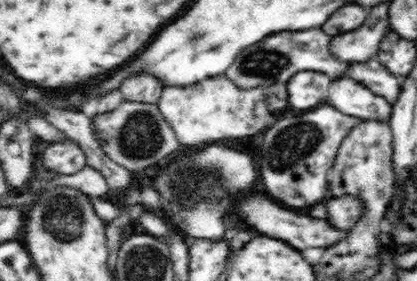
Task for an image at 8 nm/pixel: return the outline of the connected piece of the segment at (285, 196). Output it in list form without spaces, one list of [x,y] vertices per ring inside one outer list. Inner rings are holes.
[[[323,104],[307,114],[281,117],[277,124],[272,123],[261,146],[261,179],[267,187],[264,193],[273,194],[277,202],[289,208],[305,208],[325,200],[325,196],[330,198],[327,171],[335,163],[343,138],[359,122],[360,118],[347,116],[334,106]]]

